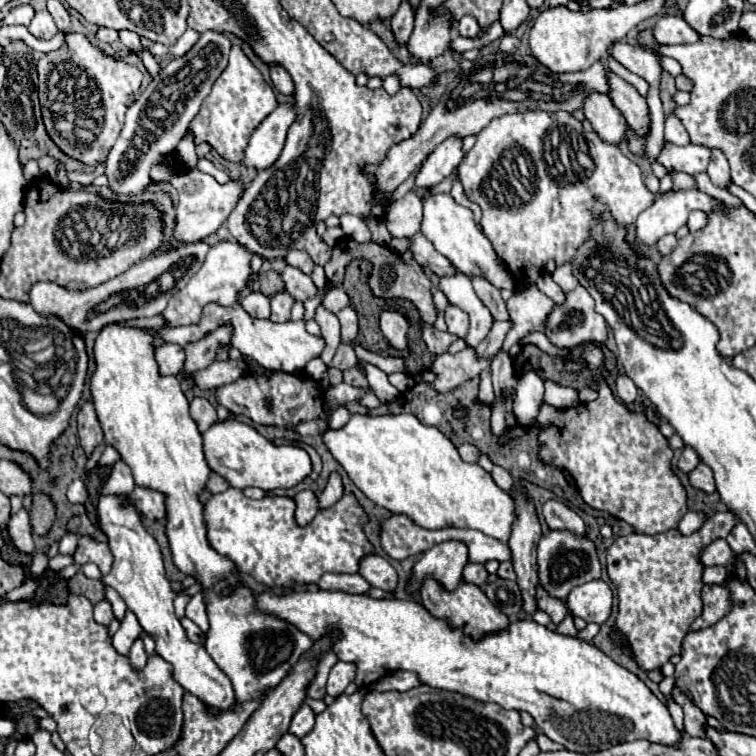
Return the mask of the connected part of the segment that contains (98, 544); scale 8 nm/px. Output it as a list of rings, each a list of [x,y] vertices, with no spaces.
[[[80,537],[78,539],[78,549],[74,553],[74,559],[76,559],[76,565],[82,565],[82,563],[96,563],[102,571],[102,575],[106,575],[112,567],[112,553],[110,553],[110,547],[108,543],[102,543],[102,541],[96,541],[92,537]]]

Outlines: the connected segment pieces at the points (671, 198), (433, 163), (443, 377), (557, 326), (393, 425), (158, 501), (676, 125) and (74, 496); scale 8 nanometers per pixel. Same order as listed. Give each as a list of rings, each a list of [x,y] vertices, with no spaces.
[[[698,189],[658,193],[654,203],[636,219],[636,239],[644,245],[656,243],[666,233],[676,233],[686,225],[690,211],[722,211],[722,205]]]
[[[450,137],[444,139],[426,159],[426,163],[422,165],[418,177],[416,177],[416,185],[418,187],[430,187],[440,183],[446,175],[450,175],[454,171],[454,167],[458,167],[458,163],[462,161],[464,151],[462,151],[462,137]]]
[[[466,347],[464,351],[456,355],[442,353],[434,359],[432,369],[430,369],[436,375],[434,387],[438,391],[450,391],[466,383],[468,379],[476,377],[482,369],[488,369],[490,363],[492,361],[482,361],[482,357],[478,357],[472,347]]]
[[[578,285],[574,291],[566,293],[566,301],[562,305],[558,305],[558,303],[554,305],[554,309],[550,311],[550,315],[544,321],[544,333],[552,345],[562,347],[562,349],[564,347],[572,349],[572,347],[584,345],[584,343],[604,345],[606,337],[608,337],[608,325],[602,319],[602,315],[598,315],[594,311],[594,299],[590,297],[590,293],[582,285]]]
[[[352,413],[350,421],[340,429],[326,427],[322,441],[332,453],[332,457],[344,467],[352,483],[376,505],[388,509],[390,513],[404,513],[414,523],[426,529],[442,527],[468,527],[478,529],[502,543],[510,537],[510,523],[514,521],[514,503],[506,491],[502,491],[480,465],[466,463],[460,459],[456,447],[450,439],[442,435],[440,429],[420,423],[414,415],[362,415]]]
[[[134,487],[130,499],[136,503],[138,511],[148,519],[148,521],[156,521],[166,517],[166,495],[154,489],[146,489],[146,487]]]
[[[670,113],[670,115],[666,117],[666,131],[664,131],[664,137],[666,137],[666,141],[678,143],[678,145],[688,145],[688,143],[690,143],[688,131],[684,129],[682,121],[680,121],[674,113]]]
[[[74,479],[70,485],[68,485],[68,501],[72,503],[84,503],[88,499],[88,493],[86,493],[86,487],[84,487],[84,481],[82,479]]]

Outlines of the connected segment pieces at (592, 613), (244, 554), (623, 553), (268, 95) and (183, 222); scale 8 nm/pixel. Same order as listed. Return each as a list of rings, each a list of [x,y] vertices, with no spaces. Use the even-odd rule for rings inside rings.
[[[602,579],[578,585],[568,595],[568,607],[572,615],[598,625],[602,625],[610,617],[612,603],[612,589]]]
[[[230,487],[224,493],[212,495],[204,503],[204,523],[210,547],[230,559],[240,573],[252,575],[256,581],[268,587],[290,587],[296,583],[318,583],[324,573],[358,573],[362,553],[374,553],[374,548],[366,539],[362,525],[364,525],[364,511],[358,507],[352,495],[344,495],[334,507],[326,511],[318,511],[318,515],[306,525],[298,527],[294,521],[294,501],[290,497],[278,495],[264,495],[262,499],[254,501],[244,497],[240,489]]]
[[[726,511],[708,517],[700,531],[688,537],[678,529],[670,529],[654,537],[630,533],[614,539],[606,563],[620,599],[616,629],[628,637],[632,653],[644,671],[662,667],[672,655],[680,655],[684,635],[692,621],[702,613],[700,549],[714,539],[726,537],[736,525],[738,517],[732,511]]]
[[[234,45],[226,69],[216,79],[212,93],[202,101],[200,113],[190,123],[188,131],[192,133],[196,145],[208,143],[222,159],[240,163],[244,159],[244,149],[250,141],[250,135],[258,129],[262,119],[274,111],[274,107],[278,107],[274,89],[264,81],[262,73],[254,67],[246,53]]]
[[[188,169],[176,173],[170,183],[178,189],[178,213],[176,213],[176,239],[182,243],[200,241],[218,231],[224,225],[236,203],[246,191],[246,185],[240,179],[230,179],[228,183],[218,183],[212,175],[198,169]]]

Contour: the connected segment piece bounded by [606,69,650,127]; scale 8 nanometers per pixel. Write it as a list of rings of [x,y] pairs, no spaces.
[[[606,69],[608,77],[608,93],[612,103],[620,109],[624,119],[628,121],[630,127],[648,127],[650,125],[650,115],[648,115],[648,105],[646,99],[632,87],[628,85],[622,77]]]

